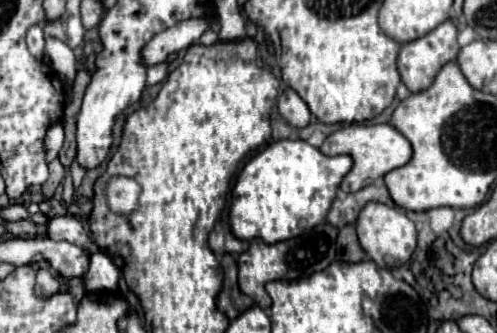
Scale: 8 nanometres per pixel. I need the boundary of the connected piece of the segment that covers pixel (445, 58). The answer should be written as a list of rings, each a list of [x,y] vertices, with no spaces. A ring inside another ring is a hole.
[[[448,19],[444,21],[442,25],[438,25],[434,31],[430,31],[428,35],[416,39],[416,41],[410,41],[410,43],[404,43],[402,49],[400,49],[400,55],[398,55],[398,71],[400,71],[400,77],[402,77],[402,83],[412,91],[412,93],[418,93],[418,91],[424,91],[432,85],[436,73],[442,69],[442,65],[450,63],[450,61],[456,61],[456,55],[460,51],[460,45],[456,41],[456,25]]]

